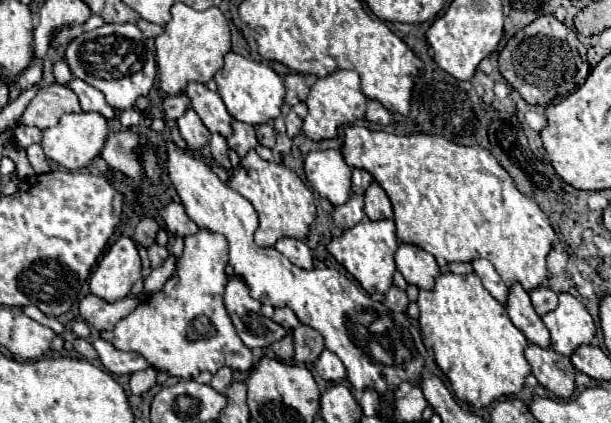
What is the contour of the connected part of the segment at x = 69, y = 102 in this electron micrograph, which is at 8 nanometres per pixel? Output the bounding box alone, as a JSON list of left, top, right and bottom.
[20,84,82,130]

